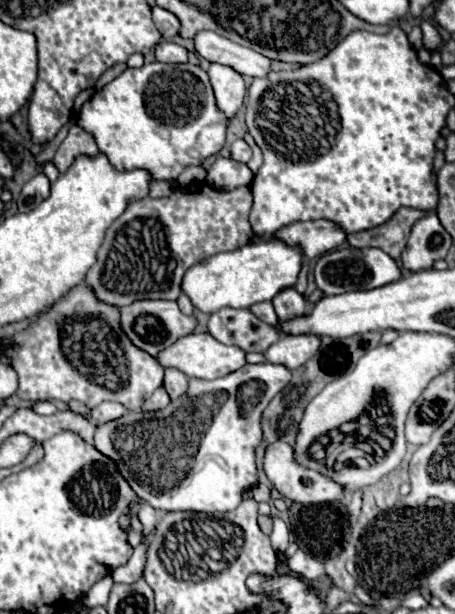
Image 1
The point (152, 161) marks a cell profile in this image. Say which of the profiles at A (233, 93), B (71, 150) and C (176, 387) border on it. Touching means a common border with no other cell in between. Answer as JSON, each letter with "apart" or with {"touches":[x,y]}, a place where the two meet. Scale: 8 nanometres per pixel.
{"A":{"touches":[215,97]},"B":{"touches":[89,133]},"C":"apart"}

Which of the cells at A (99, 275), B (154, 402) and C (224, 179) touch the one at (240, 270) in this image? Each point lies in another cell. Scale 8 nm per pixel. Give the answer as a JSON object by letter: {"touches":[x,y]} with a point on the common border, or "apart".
{"A":{"touches":[208,257]},"B":"apart","C":"apart"}

